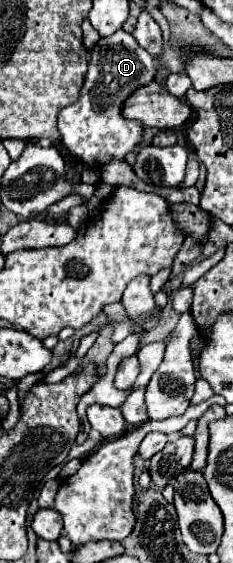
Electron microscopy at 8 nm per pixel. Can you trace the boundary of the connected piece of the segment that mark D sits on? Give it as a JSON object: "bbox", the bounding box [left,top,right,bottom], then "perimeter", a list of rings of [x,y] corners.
{"bbox":[59,29,155,167],"perimeter":[[[123,29],[115,31],[107,39],[101,39],[93,47],[79,101],[59,111],[59,133],[67,151],[89,167],[97,165],[97,161],[101,165],[111,157],[123,159],[129,151],[133,151],[141,139],[141,125],[125,119],[121,115],[121,105],[133,89],[151,83],[155,73],[155,59],[145,53],[145,49],[139,47],[139,43]]]}

